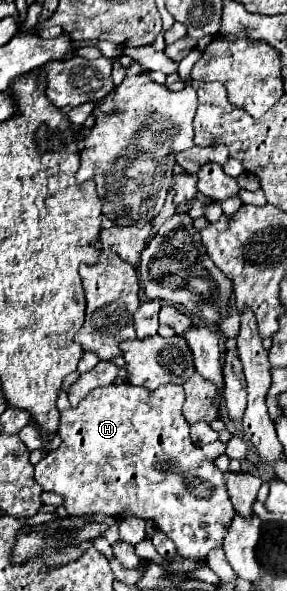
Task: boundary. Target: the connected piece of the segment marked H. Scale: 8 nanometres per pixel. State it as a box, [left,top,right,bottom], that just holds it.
[35,383,235,559]

